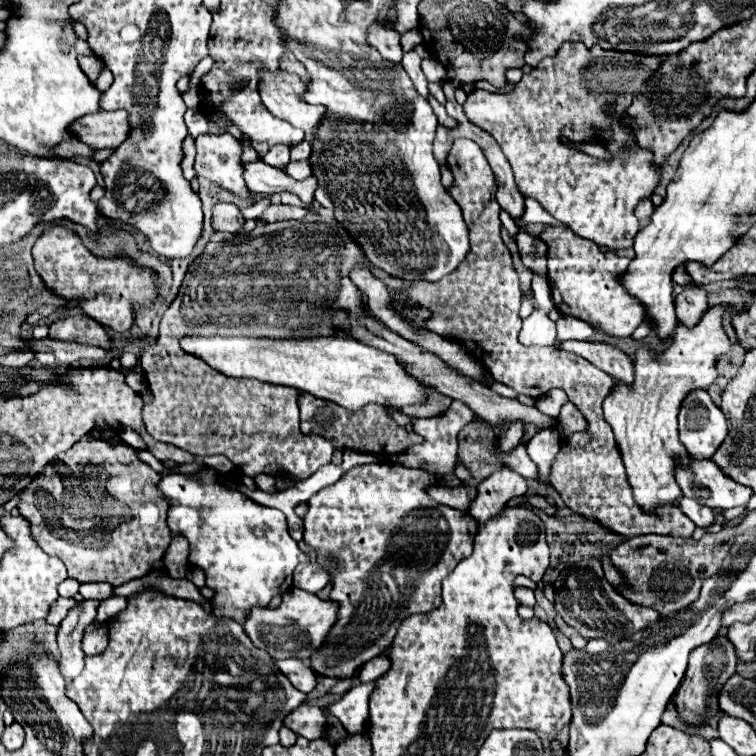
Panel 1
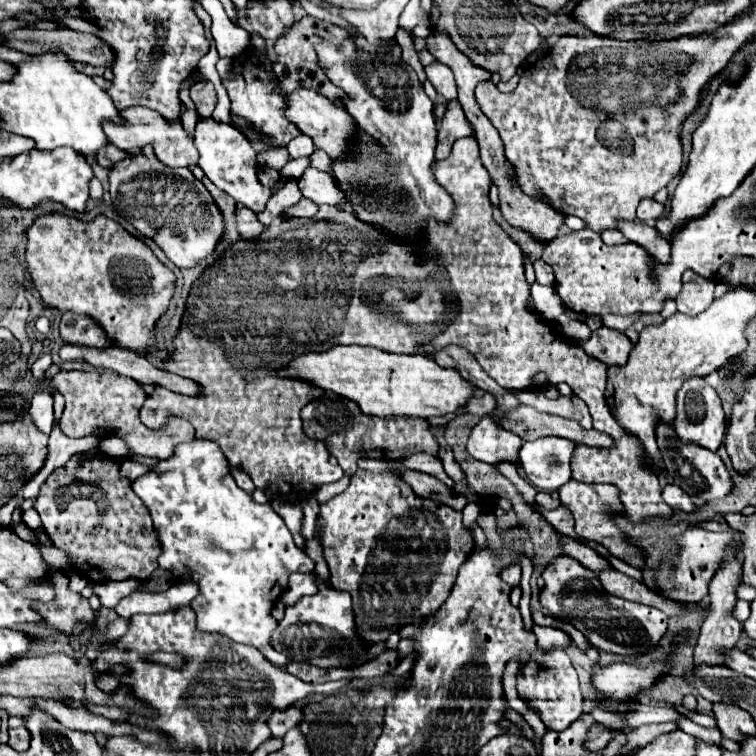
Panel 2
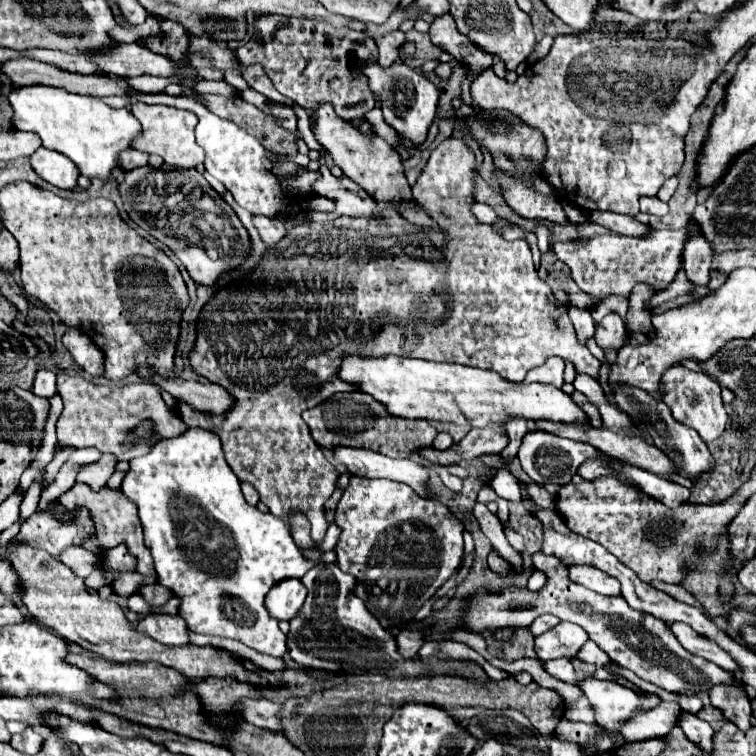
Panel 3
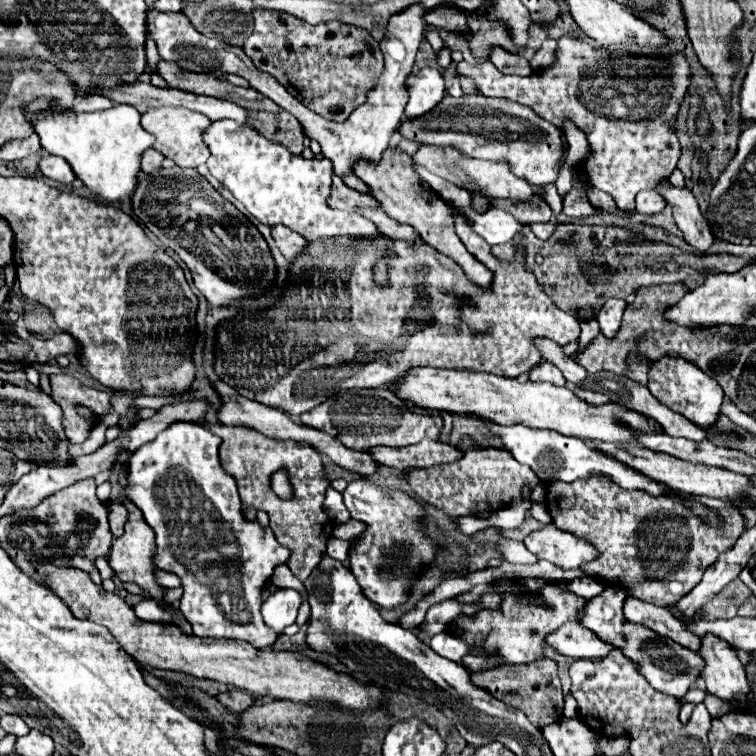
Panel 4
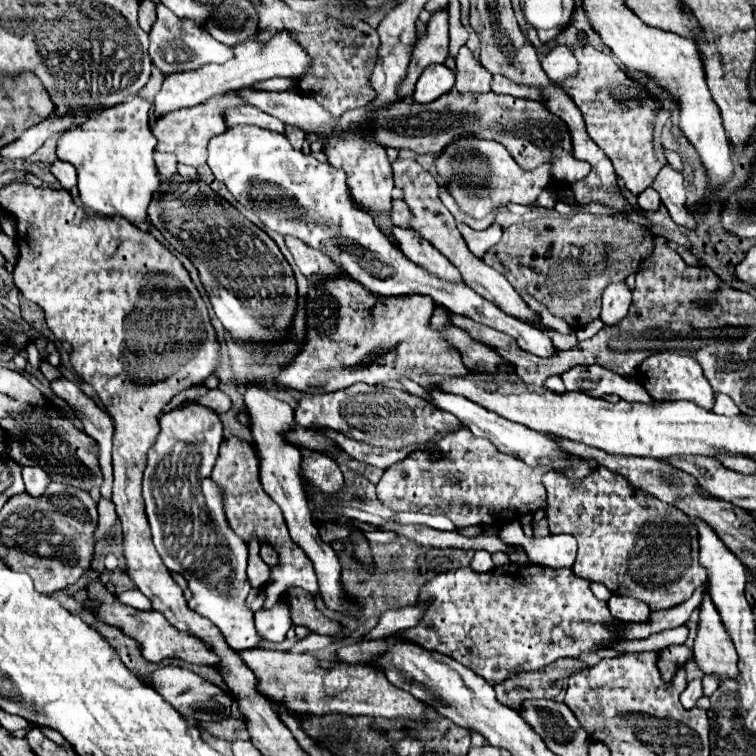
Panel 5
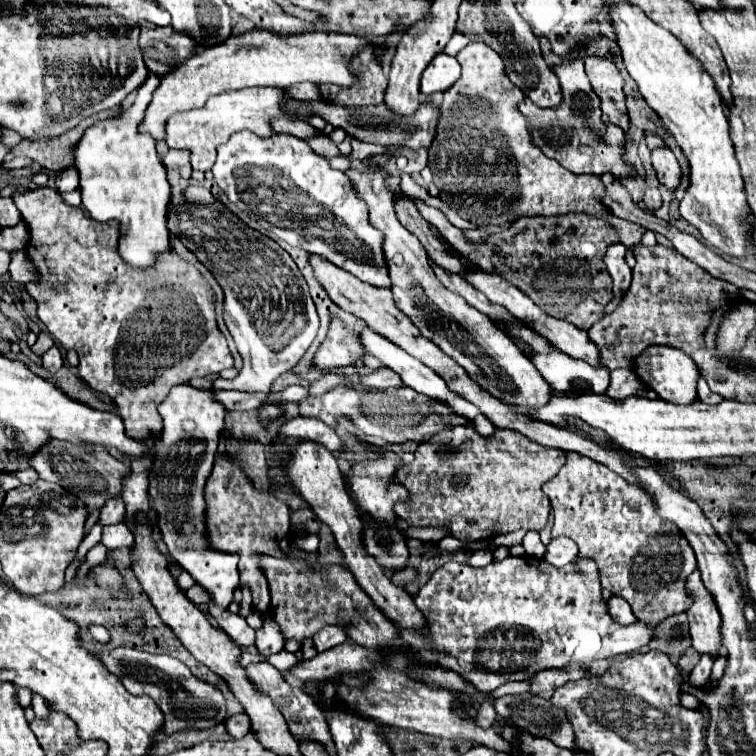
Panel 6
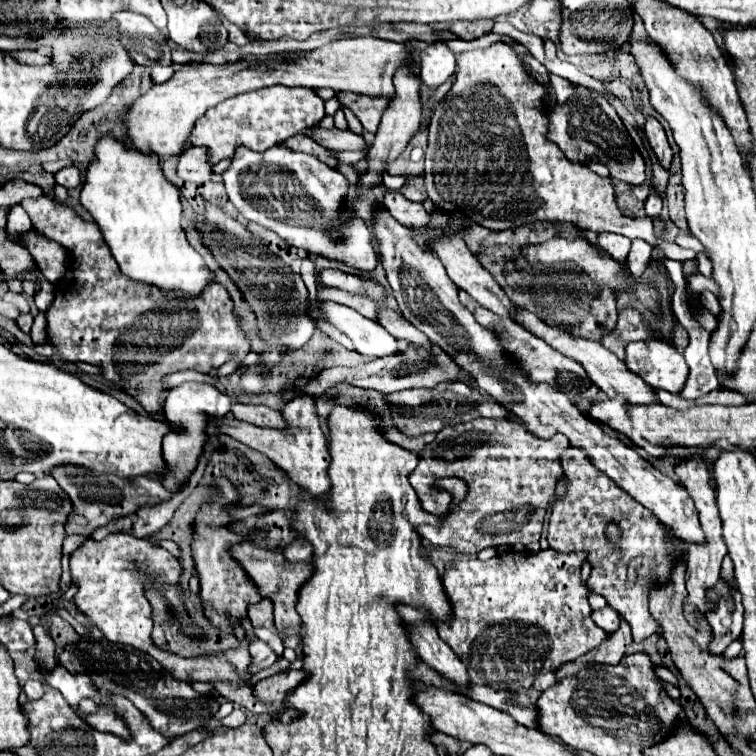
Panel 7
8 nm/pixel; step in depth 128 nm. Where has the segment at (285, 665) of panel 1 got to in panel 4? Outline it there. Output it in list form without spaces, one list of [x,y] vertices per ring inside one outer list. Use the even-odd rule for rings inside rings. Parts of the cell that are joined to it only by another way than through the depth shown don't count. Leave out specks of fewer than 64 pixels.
[[[176,422],[172,424],[168,430],[160,432],[152,442],[144,444],[142,448],[138,448],[132,456],[130,456],[130,462],[128,462],[128,488],[126,488],[126,498],[136,506],[140,508],[146,524],[154,530],[154,536],[156,536],[156,552],[154,552],[154,562],[160,570],[166,570],[166,572],[174,572],[178,578],[180,578],[180,584],[182,584],[182,598],[180,598],[180,610],[182,614],[186,616],[186,620],[192,624],[192,630],[196,636],[200,638],[236,638],[236,640],[244,640],[248,644],[252,644],[254,648],[268,648],[268,646],[274,646],[278,642],[278,632],[274,632],[272,628],[268,628],[262,620],[262,614],[260,614],[260,606],[262,606],[262,586],[270,580],[274,568],[278,564],[286,564],[288,558],[290,558],[290,550],[286,546],[282,546],[270,528],[262,528],[258,524],[258,520],[248,520],[244,516],[244,508],[242,508],[242,502],[240,502],[240,494],[238,494],[238,488],[236,488],[236,480],[232,480],[232,476],[228,472],[222,470],[220,466],[220,460],[218,460],[218,446],[220,446],[220,438],[214,436],[210,430],[206,428],[200,428],[198,424],[192,424],[192,422]],[[330,537],[327,542],[326,553],[334,560],[344,562],[348,558],[348,548],[352,546],[352,542],[346,540]]]

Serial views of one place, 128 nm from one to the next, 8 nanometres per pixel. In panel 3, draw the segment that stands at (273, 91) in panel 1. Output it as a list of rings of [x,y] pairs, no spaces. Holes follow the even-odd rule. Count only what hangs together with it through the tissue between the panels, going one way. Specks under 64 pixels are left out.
[[[320,102],[318,110],[314,112],[314,118],[316,118],[316,124],[314,124],[312,132],[314,132],[316,140],[332,156],[334,164],[338,164],[342,168],[344,176],[356,180],[366,192],[370,192],[370,196],[374,196],[376,202],[380,202],[380,204],[392,204],[394,202],[396,206],[400,206],[400,212],[404,216],[408,216],[408,220],[416,220],[416,224],[424,224],[424,226],[432,228],[432,220],[428,220],[428,216],[424,216],[422,208],[406,210],[402,206],[402,200],[410,200],[410,186],[408,186],[406,176],[404,176],[402,160],[400,160],[398,152],[388,142],[384,142],[380,136],[368,138],[368,136],[360,134],[352,122],[342,120],[334,112],[330,102]]]

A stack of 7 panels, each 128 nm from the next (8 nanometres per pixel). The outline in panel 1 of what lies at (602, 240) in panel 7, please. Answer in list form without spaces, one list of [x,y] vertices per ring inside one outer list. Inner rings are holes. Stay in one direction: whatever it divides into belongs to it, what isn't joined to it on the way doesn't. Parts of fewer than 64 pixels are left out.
[[[566,340],[560,344],[560,348],[574,352],[588,362],[592,362],[596,368],[610,374],[620,384],[632,384],[634,382],[634,364],[632,360],[620,352],[618,348],[610,344],[592,344],[582,340]]]

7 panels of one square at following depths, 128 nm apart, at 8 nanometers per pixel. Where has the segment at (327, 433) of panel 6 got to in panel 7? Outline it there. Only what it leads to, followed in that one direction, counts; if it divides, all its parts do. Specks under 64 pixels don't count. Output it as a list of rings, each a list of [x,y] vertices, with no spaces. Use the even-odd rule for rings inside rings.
[[[234,404],[234,416],[240,420],[246,420],[258,428],[280,428],[286,430],[288,422],[284,420],[280,410],[272,410],[268,406],[246,406],[246,404]]]

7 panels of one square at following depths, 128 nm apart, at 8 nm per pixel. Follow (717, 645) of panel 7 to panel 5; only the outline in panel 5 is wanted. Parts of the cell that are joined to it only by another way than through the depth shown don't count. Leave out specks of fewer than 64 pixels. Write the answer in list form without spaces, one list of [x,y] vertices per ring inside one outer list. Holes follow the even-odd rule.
[[[692,680],[692,682],[686,686],[686,690],[682,692],[682,696],[680,696],[682,706],[684,706],[686,710],[694,708],[694,706],[696,706],[696,700],[698,700],[700,696],[702,696],[702,684],[700,684],[700,680]]]

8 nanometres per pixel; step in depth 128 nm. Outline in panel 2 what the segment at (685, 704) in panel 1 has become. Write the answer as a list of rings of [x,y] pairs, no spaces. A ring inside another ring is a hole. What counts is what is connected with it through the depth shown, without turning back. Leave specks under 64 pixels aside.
[[[738,550],[726,554],[726,560],[724,560],[720,572],[716,572],[716,576],[712,578],[712,584],[710,584],[710,602],[712,604],[710,604],[710,612],[702,624],[700,636],[698,636],[696,646],[694,646],[694,666],[700,666],[700,664],[722,666],[724,664],[722,652],[734,648],[738,638],[740,638],[742,624],[736,618],[732,618],[732,608],[736,602],[736,594],[734,594],[736,580],[742,580],[742,564],[738,560]]]

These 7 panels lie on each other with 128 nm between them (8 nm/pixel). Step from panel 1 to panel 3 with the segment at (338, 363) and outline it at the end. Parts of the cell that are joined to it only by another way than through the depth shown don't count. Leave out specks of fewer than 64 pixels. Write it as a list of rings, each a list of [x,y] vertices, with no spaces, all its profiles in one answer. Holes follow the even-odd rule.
[[[354,352],[354,354],[342,356],[338,378],[346,384],[352,384],[358,392],[370,394],[376,402],[380,402],[386,408],[388,414],[398,416],[398,418],[436,420],[436,422],[452,422],[452,424],[460,424],[460,426],[470,426],[470,428],[472,426],[482,428],[482,426],[488,426],[490,422],[504,426],[508,422],[508,418],[520,416],[528,422],[554,420],[554,422],[562,422],[562,424],[588,426],[584,412],[572,402],[572,398],[568,394],[564,394],[562,390],[558,390],[554,386],[526,384],[526,382],[512,384],[512,382],[496,376],[496,372],[460,366],[460,364],[440,364],[440,362],[428,362],[428,360],[416,360],[416,358],[400,358],[394,354],[374,358],[374,356],[362,356],[362,354]]]

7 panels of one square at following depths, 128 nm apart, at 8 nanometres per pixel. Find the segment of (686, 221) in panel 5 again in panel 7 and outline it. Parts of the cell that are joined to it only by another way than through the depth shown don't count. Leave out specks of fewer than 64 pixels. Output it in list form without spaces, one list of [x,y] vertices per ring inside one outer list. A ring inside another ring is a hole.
[[[648,118],[646,126],[644,126],[644,132],[646,132],[646,138],[650,142],[650,148],[656,156],[656,160],[668,170],[670,162],[672,162],[672,148],[666,140],[666,132],[664,132],[662,124],[656,118]]]

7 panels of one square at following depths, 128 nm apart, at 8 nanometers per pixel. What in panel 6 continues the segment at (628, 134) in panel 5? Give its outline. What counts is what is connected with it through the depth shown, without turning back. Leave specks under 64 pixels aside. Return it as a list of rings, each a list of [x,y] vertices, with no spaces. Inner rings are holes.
[[[586,56],[586,74],[592,84],[592,90],[602,100],[602,120],[606,124],[614,124],[624,130],[624,146],[628,146],[628,128],[630,120],[626,114],[626,96],[624,96],[624,80],[612,60],[600,56]]]

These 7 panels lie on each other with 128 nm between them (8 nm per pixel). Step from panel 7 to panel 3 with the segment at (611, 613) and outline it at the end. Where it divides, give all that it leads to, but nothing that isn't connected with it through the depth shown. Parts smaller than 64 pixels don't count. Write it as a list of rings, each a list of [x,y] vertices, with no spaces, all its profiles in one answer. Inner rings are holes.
[[[672,624],[670,628],[672,628],[674,636],[678,638],[678,642],[688,652],[692,652],[696,656],[702,656],[702,658],[706,658],[706,660],[722,666],[728,672],[738,672],[740,670],[740,666],[736,664],[736,660],[732,660],[730,654],[724,652],[716,642],[700,636],[698,632],[692,632],[692,628],[688,628],[686,624]]]

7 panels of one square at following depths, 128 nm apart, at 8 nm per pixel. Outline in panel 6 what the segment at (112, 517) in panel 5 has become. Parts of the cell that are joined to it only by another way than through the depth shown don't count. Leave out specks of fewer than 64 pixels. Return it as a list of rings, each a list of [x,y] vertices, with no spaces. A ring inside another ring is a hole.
[[[96,522],[96,524],[92,526],[92,530],[90,530],[88,536],[84,538],[84,542],[80,544],[80,548],[78,548],[74,560],[71,562],[70,565],[73,565],[78,562],[87,554],[90,548],[92,548],[92,546],[96,546],[96,544],[101,542],[102,530],[103,526],[102,524],[98,524],[98,522]]]

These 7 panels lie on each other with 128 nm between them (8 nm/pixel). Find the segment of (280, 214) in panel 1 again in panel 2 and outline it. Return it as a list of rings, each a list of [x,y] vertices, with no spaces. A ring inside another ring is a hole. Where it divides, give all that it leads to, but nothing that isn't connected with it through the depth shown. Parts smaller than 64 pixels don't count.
[[[302,198],[302,200],[298,200],[298,204],[286,208],[282,212],[282,218],[310,218],[316,214],[316,210],[318,210],[318,206],[314,206],[310,200]]]

